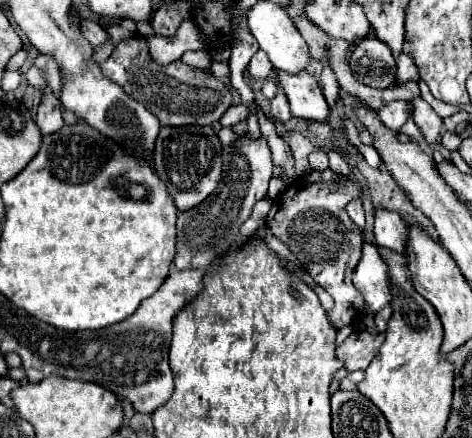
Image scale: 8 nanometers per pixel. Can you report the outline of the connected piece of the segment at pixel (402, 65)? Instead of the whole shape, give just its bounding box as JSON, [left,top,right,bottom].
[395,52,420,85]

